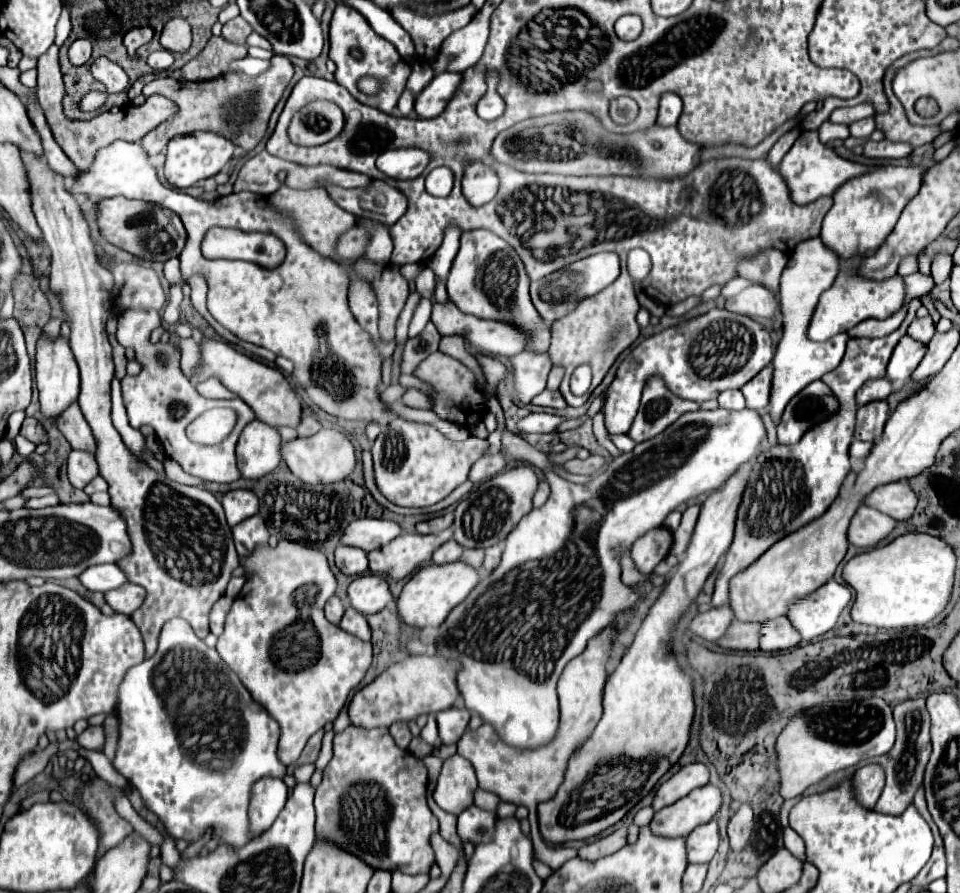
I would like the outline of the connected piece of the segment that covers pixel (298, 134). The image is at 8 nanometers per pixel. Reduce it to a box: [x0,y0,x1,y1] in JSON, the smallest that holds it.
[288,101,344,145]

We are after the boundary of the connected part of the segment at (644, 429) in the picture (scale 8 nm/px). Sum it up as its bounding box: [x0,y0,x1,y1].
[628,379,700,443]

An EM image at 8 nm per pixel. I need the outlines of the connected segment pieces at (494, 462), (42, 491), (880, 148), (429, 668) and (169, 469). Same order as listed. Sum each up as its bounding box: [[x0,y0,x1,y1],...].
[[470,453,506,483],[20,485,55,498],[864,141,912,159],[348,655,460,729],[164,459,206,487]]

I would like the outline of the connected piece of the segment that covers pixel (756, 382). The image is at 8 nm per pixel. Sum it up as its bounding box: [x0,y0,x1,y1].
[740,365,772,409]

